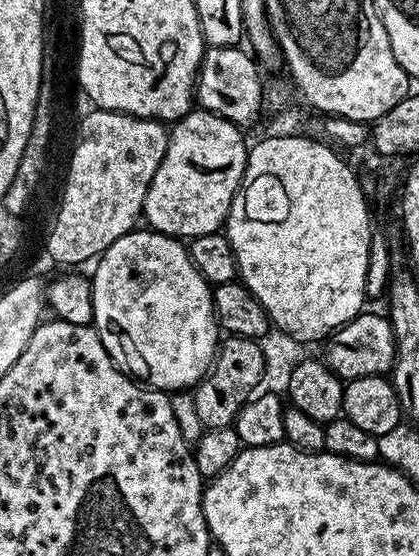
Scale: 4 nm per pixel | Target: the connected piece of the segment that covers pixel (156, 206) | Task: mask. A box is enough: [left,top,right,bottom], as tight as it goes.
[142,108,248,240]

